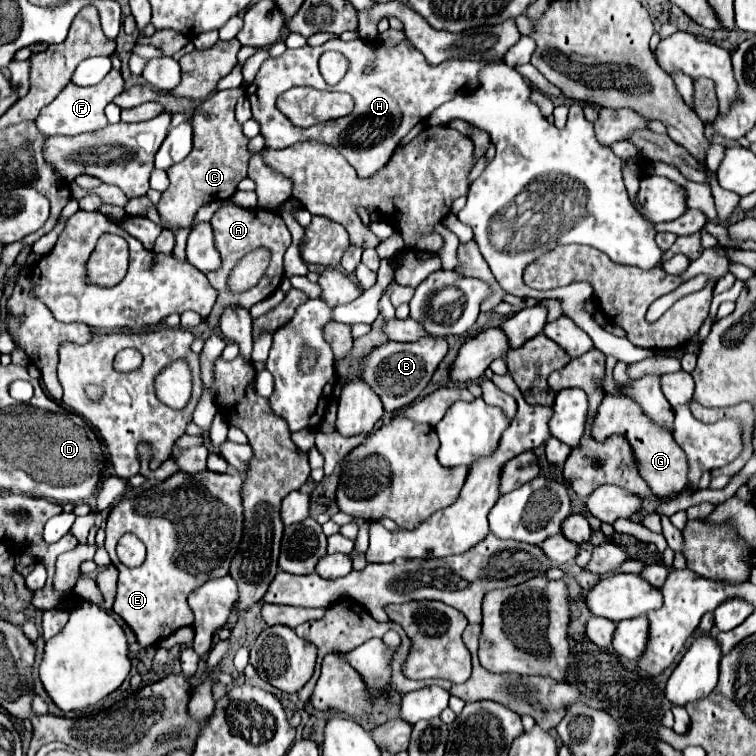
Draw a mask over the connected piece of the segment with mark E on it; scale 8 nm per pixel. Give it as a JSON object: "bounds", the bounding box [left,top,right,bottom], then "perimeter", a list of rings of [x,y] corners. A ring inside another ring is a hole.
{"bounds":[105,472,243,646],"perimeter":[[[177,472],[165,482],[149,488],[135,498],[121,498],[107,518],[105,548],[111,562],[119,568],[117,596],[113,610],[133,628],[141,646],[153,646],[159,640],[173,634],[177,628],[193,624],[193,612],[187,606],[187,594],[203,586],[211,578],[223,578],[229,574],[229,564],[243,538],[243,500],[241,500],[243,478],[239,474],[215,474],[201,472],[201,478]],[[123,534],[135,534],[147,546],[147,558],[139,568],[125,568],[115,556],[115,546]]]}

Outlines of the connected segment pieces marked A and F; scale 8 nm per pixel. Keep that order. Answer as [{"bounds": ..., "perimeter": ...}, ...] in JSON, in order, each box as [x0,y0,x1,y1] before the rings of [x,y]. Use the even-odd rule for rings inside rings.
[{"bounds":[207,206,291,330],"perimeter":[[[223,206],[219,212],[213,214],[211,218],[211,226],[213,226],[213,232],[215,232],[215,246],[217,250],[221,252],[221,258],[223,258],[223,268],[219,268],[217,272],[209,272],[207,278],[211,282],[211,286],[217,288],[218,297],[215,303],[215,308],[211,312],[211,316],[207,318],[207,324],[217,330],[217,320],[219,320],[219,314],[221,310],[227,306],[227,304],[241,304],[245,308],[251,308],[253,304],[269,298],[281,284],[283,280],[283,254],[285,250],[289,248],[291,244],[291,234],[281,218],[281,214],[273,212],[273,210],[263,210],[263,208],[251,208],[251,210],[245,210],[245,208],[239,208],[239,206]],[[257,248],[267,248],[271,252],[271,262],[269,262],[269,268],[267,268],[265,274],[260,279],[259,283],[251,288],[251,290],[245,290],[245,292],[231,292],[228,289],[227,278],[231,274],[231,270],[235,268],[235,264],[239,264],[239,260],[247,254],[247,252],[253,252]]]},{"bounds":[37,70,125,136],"perimeter":[[[111,70],[99,84],[95,86],[87,86],[87,88],[81,88],[81,86],[75,86],[73,82],[67,84],[59,96],[49,104],[45,106],[39,116],[37,116],[37,128],[47,134],[47,136],[57,136],[57,134],[63,134],[63,136],[77,136],[77,134],[85,134],[85,132],[95,132],[95,130],[101,130],[105,128],[109,122],[105,118],[105,106],[119,94],[123,92],[125,88],[125,82],[121,78],[121,74],[117,70]]]}]

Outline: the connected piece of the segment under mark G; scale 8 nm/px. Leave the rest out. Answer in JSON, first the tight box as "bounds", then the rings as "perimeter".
{"bounds":[593,392,689,498],"perimeter":[[[621,392],[605,394],[599,406],[597,418],[593,422],[595,440],[603,442],[611,434],[623,434],[631,442],[637,464],[639,464],[639,472],[655,496],[661,498],[671,492],[681,492],[685,488],[685,484],[689,482],[687,480],[687,472],[689,472],[687,454],[677,446],[677,442],[673,440],[671,432],[667,432],[667,428],[659,428],[653,420],[647,420],[647,416],[643,416],[643,408],[639,408],[639,404],[631,400],[631,396],[621,394]]]}

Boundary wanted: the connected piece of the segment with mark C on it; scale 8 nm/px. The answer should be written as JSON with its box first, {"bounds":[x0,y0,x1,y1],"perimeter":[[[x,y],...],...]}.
{"bounds":[157,88,253,226],"perimeter":[[[243,88],[221,90],[219,94],[209,96],[205,104],[199,104],[195,108],[193,150],[183,162],[167,170],[171,186],[163,192],[157,204],[157,212],[171,226],[189,226],[195,212],[203,204],[231,198],[237,184],[247,176],[249,158],[253,156],[253,152],[247,148],[249,138],[243,134],[243,126],[235,120],[233,114],[233,106],[237,104],[237,98],[241,94]]]}

